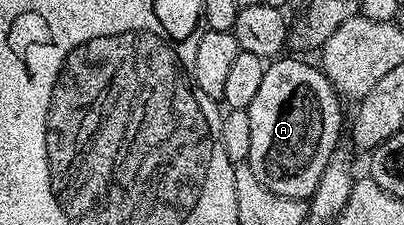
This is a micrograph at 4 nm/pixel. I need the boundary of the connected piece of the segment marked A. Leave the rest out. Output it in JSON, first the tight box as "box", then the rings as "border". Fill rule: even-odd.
{"box":[247,57,341,199],"border":[[[284,57],[274,60],[266,68],[263,84],[255,94],[255,99],[251,99],[249,104],[251,151],[247,163],[255,179],[259,179],[263,187],[284,197],[308,199],[313,196],[327,163],[339,147],[340,141],[337,140],[341,137],[341,105],[337,102],[337,90],[316,64],[308,65],[307,62],[296,61],[293,57]]]}

